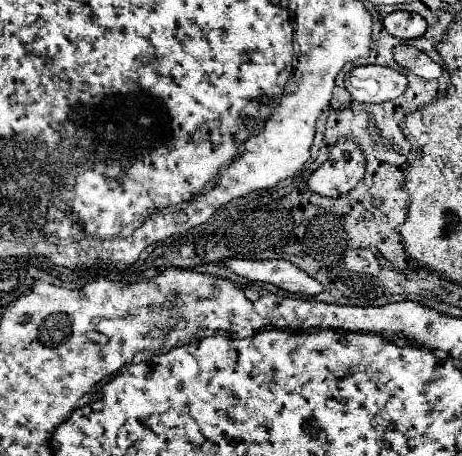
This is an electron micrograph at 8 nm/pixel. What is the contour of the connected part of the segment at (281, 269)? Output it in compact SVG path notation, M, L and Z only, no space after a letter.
M228 259L224 263L230 271L236 275L242 275L252 281L272 283L284 291L290 293L304 293L308 297L314 297L324 291L324 287L306 275L302 269L292 265L290 261L252 261L252 259Z

